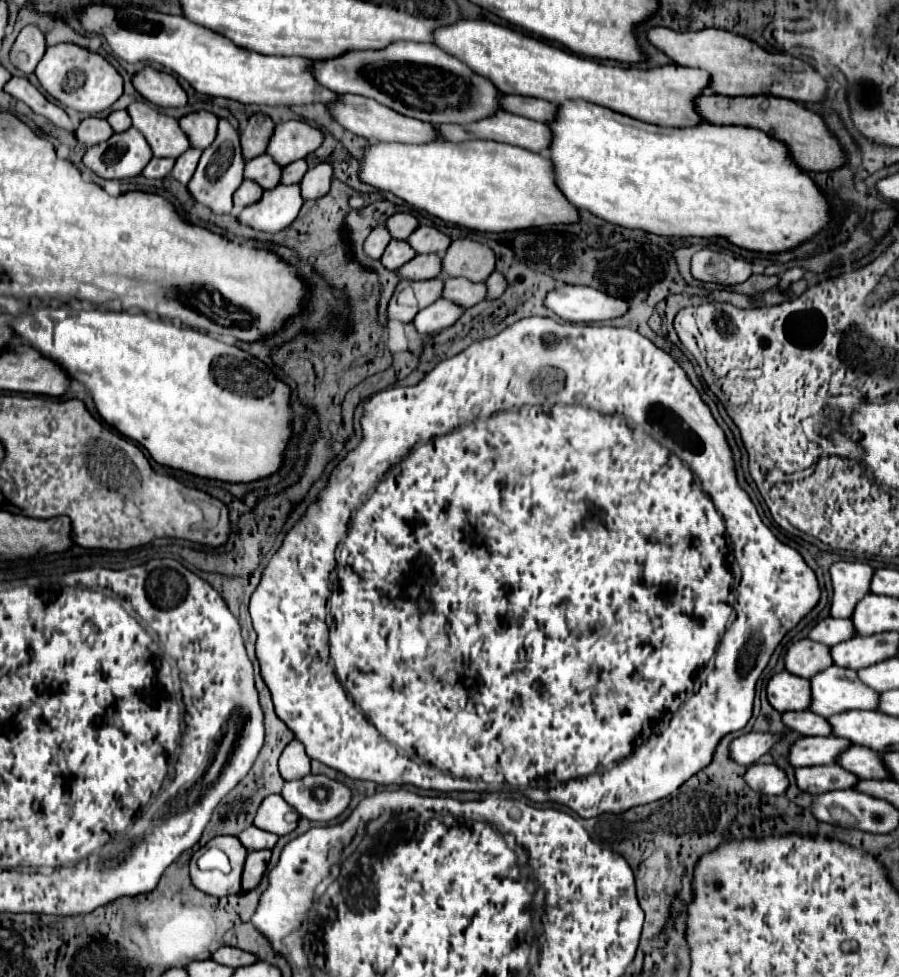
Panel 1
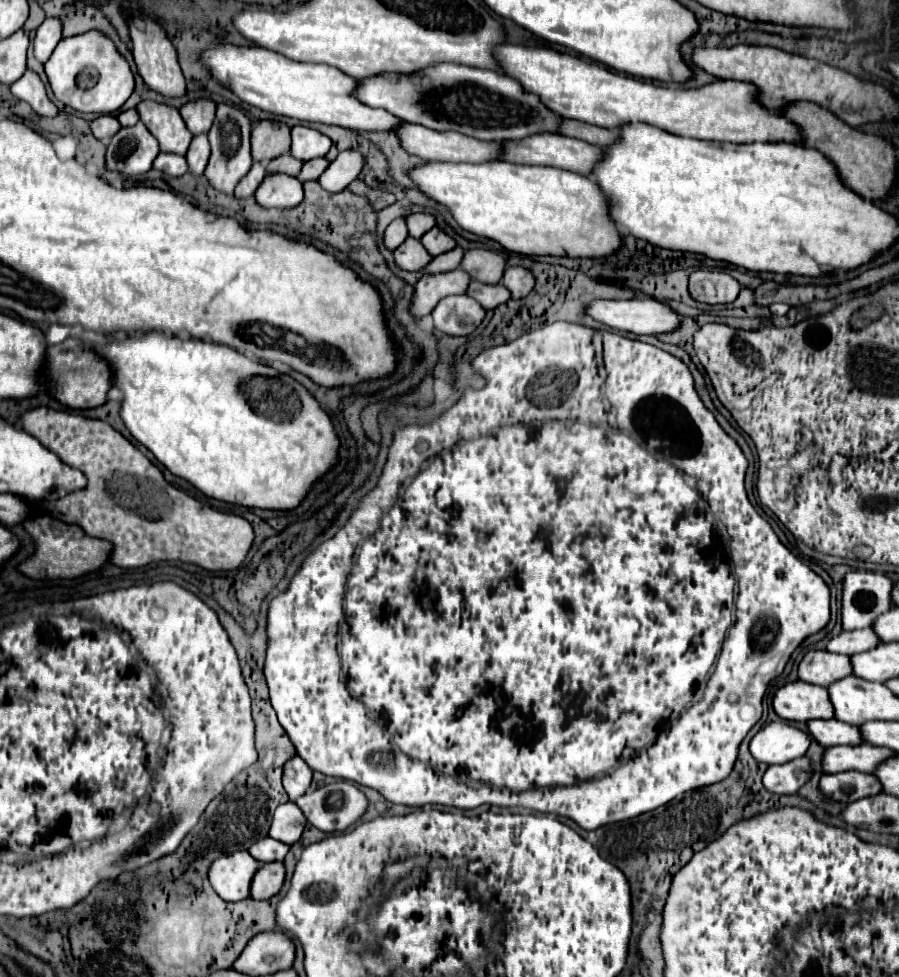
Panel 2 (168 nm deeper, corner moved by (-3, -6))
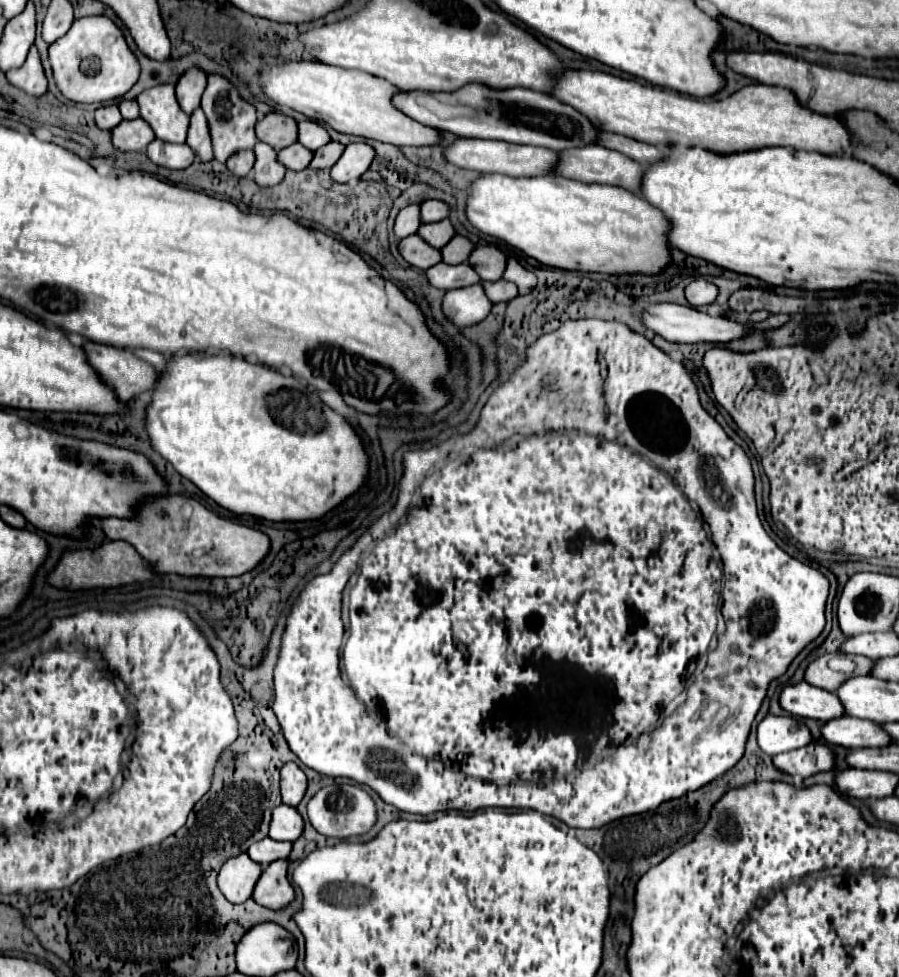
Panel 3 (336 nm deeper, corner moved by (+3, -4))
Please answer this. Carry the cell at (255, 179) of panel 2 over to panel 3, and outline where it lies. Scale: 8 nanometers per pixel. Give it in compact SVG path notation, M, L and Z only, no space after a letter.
M242 150L238 154L232 154L228 160L226 160L226 166L236 174L236 176L248 176L248 172L252 170L254 166L254 152L252 150Z

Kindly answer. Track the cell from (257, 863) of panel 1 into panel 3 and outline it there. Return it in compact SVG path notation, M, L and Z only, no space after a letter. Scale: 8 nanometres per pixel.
M276 860L262 872L252 898L270 910L280 910L296 898L288 882L288 860Z

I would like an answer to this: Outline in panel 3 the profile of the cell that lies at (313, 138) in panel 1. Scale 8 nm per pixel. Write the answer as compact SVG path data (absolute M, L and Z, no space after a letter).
M304 120L298 126L300 126L298 142L304 144L306 148L316 152L318 148L322 148L322 146L326 146L330 142L330 136L328 136L328 132L326 132L326 128L322 124L312 122L312 120Z

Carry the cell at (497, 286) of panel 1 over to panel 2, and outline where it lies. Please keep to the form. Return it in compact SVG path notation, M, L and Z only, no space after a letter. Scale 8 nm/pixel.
M506 268L502 284L512 292L512 300L520 300L532 290L534 276L526 268Z

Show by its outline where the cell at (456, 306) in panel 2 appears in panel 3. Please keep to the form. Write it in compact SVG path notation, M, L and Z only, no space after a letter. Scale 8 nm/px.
M478 282L474 286L450 290L444 298L442 308L454 324L466 328L470 324L484 320L490 314L492 302L486 300L486 294L482 290L482 282Z

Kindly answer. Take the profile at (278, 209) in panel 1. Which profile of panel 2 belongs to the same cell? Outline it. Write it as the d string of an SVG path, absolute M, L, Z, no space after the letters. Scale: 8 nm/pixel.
M266 174L262 186L256 190L256 202L262 208L296 208L304 198L302 184L286 174Z

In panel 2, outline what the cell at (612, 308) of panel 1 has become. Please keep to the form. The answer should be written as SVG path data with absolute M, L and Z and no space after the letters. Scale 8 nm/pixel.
M652 298L592 300L584 314L616 330L632 334L662 334L678 326L678 314Z

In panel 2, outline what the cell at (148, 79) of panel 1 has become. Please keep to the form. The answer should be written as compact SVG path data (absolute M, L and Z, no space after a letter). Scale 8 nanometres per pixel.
M132 18L130 36L132 36L132 44L134 44L134 48L132 48L134 62L136 62L138 74L142 76L144 84L150 90L154 90L166 98L182 98L186 94L186 84L184 84L184 76L182 76L178 60L176 60L176 50L170 44L170 40L166 38L166 32L150 18Z

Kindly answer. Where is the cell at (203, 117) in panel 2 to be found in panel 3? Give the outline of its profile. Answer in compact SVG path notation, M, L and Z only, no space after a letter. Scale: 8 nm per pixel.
M188 68L176 82L178 104L186 114L192 114L200 106L202 92L206 88L206 72L202 68Z

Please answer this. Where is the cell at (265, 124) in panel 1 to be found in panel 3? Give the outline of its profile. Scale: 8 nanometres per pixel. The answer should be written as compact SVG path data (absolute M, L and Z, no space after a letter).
M272 112L266 114L264 120L256 124L256 136L258 140L270 144L276 150L282 150L298 140L298 124L286 114Z

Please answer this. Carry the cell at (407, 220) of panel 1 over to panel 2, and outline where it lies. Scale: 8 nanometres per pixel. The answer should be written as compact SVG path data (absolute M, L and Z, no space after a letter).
M410 214L406 216L406 224L408 224L408 236L422 238L434 226L434 218L430 214Z

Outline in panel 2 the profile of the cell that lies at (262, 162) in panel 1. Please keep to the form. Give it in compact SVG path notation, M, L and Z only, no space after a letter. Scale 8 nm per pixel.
M284 154L284 156L278 156L276 160L272 160L272 162L268 164L266 172L268 172L268 174L280 172L280 174L288 174L288 176L298 176L300 168L302 168L302 162L300 162L300 160L292 158L290 154Z

